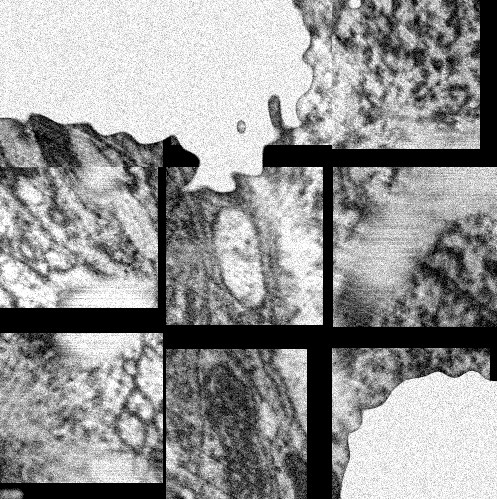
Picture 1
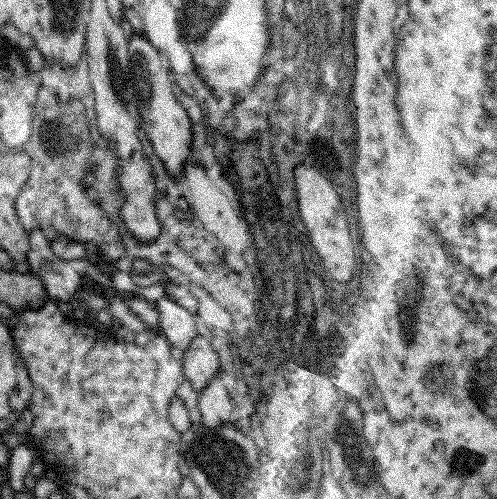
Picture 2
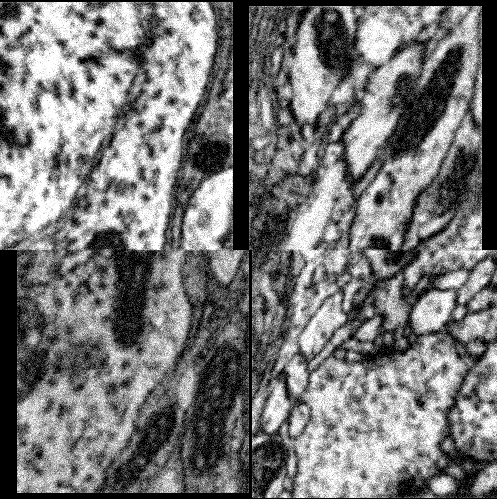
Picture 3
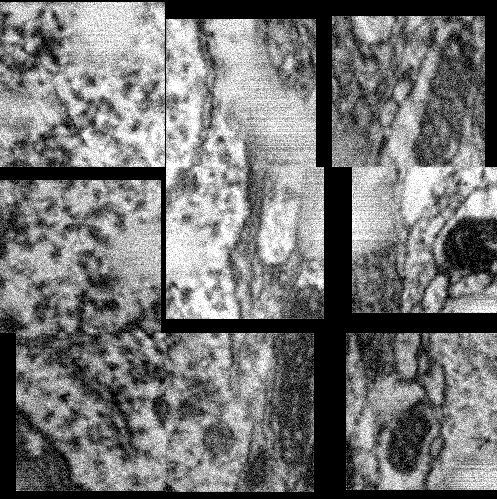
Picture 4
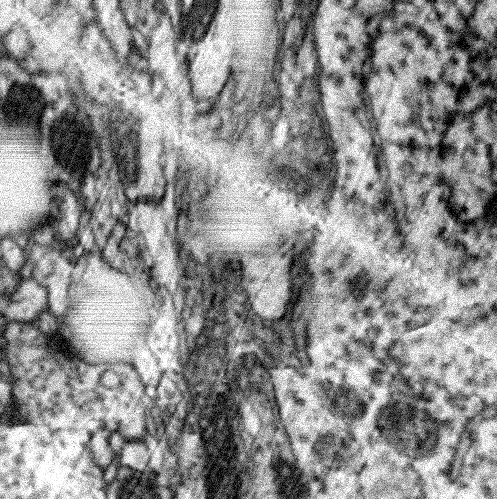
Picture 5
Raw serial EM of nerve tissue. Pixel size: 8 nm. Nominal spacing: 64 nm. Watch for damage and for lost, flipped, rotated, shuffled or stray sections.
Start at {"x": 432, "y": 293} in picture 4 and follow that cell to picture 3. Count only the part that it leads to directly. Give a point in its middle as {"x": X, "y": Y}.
{"x": 329, "y": 317}

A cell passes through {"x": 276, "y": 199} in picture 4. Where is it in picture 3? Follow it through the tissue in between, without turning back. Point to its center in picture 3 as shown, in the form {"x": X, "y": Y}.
{"x": 209, "y": 214}

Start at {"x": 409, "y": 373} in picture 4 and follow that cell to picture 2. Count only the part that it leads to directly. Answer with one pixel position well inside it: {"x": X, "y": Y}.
{"x": 199, "y": 366}

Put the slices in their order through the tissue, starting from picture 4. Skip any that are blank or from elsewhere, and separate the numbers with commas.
4, 5, 1, 2, 3

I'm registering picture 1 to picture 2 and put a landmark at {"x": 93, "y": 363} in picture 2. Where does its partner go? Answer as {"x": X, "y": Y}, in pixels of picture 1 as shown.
{"x": 42, "y": 373}

